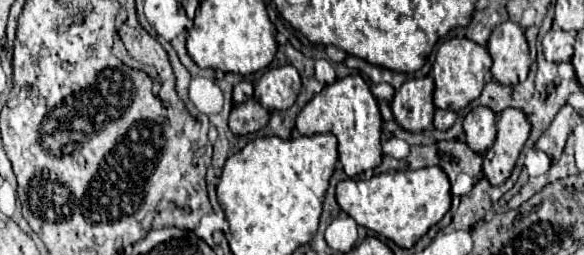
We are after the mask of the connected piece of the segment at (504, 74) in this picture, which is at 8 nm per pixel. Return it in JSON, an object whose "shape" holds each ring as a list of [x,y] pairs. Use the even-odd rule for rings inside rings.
{"shape":[[[515,22],[499,24],[491,32],[487,50],[493,58],[491,76],[495,82],[511,86],[527,78],[527,72],[531,68],[529,48],[523,30]]]}

